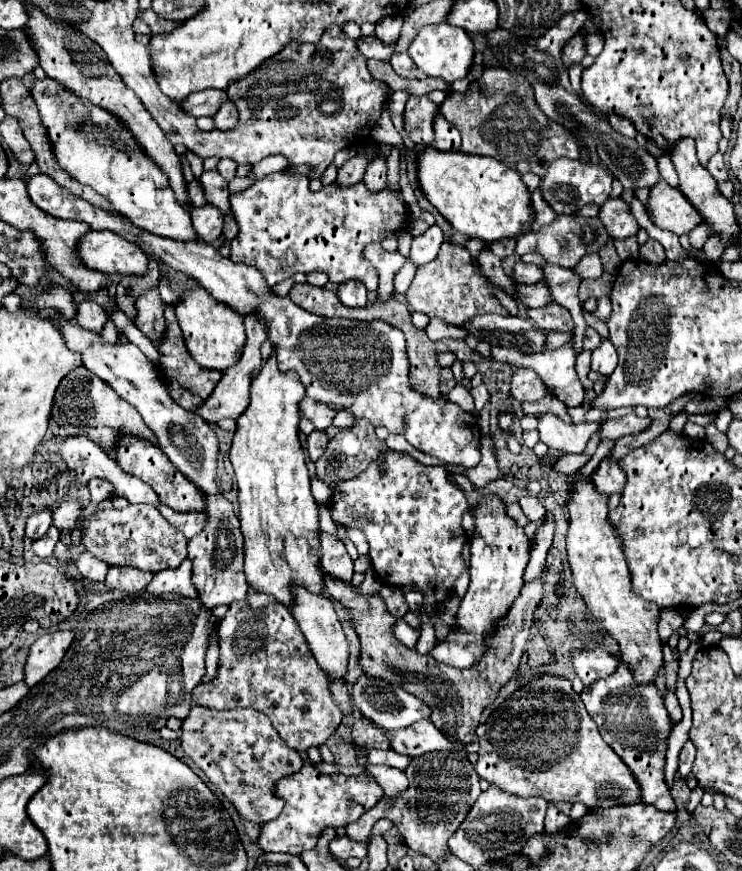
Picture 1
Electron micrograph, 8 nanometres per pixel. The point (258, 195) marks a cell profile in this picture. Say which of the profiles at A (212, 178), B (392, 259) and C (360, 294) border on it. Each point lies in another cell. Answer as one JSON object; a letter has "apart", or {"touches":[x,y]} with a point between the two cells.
{"A":{"touches":[229,203]},"B":{"touches":[371,263]},"C":{"touches":[354,280]}}

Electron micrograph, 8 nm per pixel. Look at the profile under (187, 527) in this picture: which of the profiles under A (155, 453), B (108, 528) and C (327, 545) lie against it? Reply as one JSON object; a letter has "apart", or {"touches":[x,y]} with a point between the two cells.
{"A":{"touches":[181,511]},"B":{"touches":[172,524]},"C":"apart"}

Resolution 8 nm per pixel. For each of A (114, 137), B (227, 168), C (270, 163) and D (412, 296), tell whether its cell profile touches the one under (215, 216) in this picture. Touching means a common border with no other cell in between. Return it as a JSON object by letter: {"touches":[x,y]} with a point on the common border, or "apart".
{"A":{"touches":[192,225]},"B":"apart","C":"apart","D":"apart"}

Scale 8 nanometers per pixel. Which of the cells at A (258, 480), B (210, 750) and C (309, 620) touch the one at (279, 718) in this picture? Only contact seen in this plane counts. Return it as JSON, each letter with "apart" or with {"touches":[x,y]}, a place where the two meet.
{"A":{"touches":[271,597]},"B":{"touches":[258,711]},"C":{"touches":[317,662]}}

